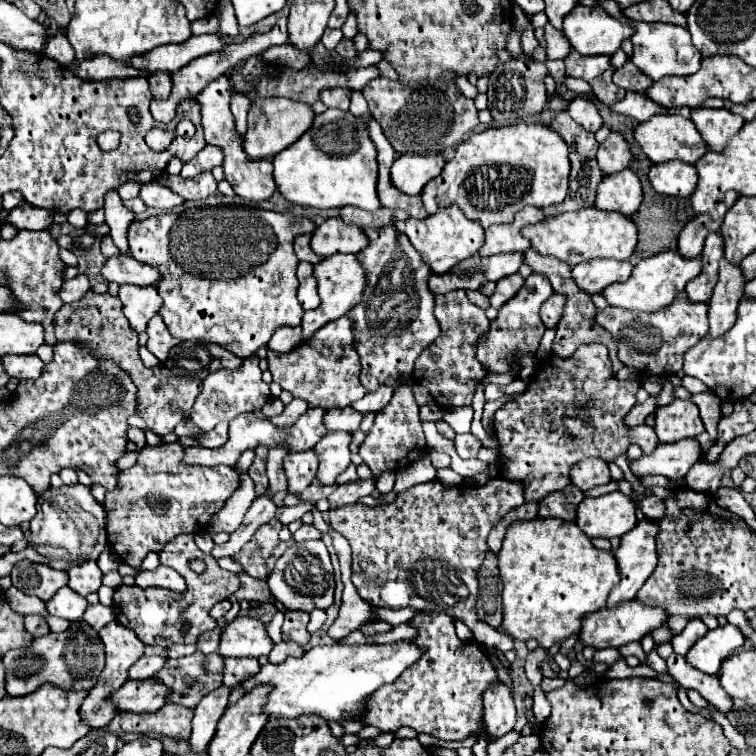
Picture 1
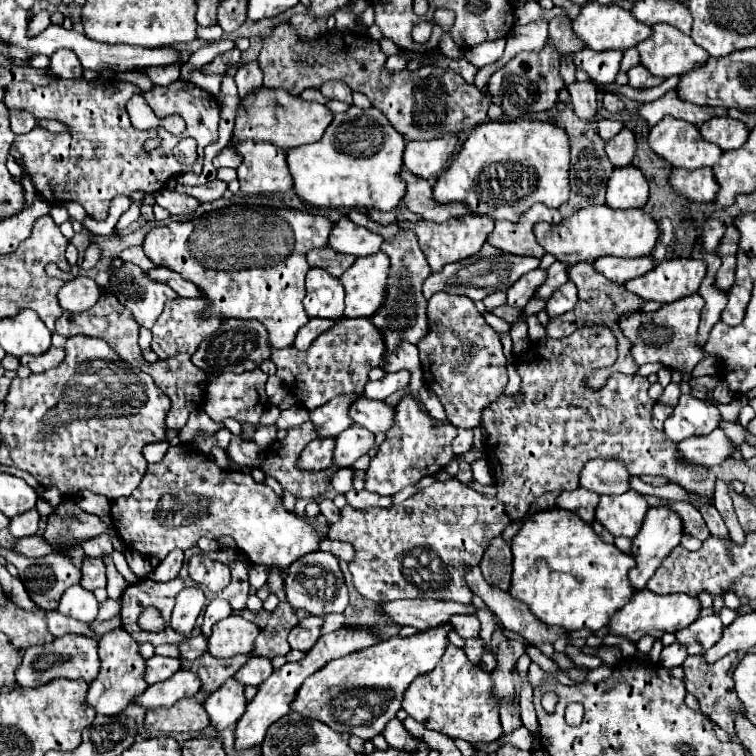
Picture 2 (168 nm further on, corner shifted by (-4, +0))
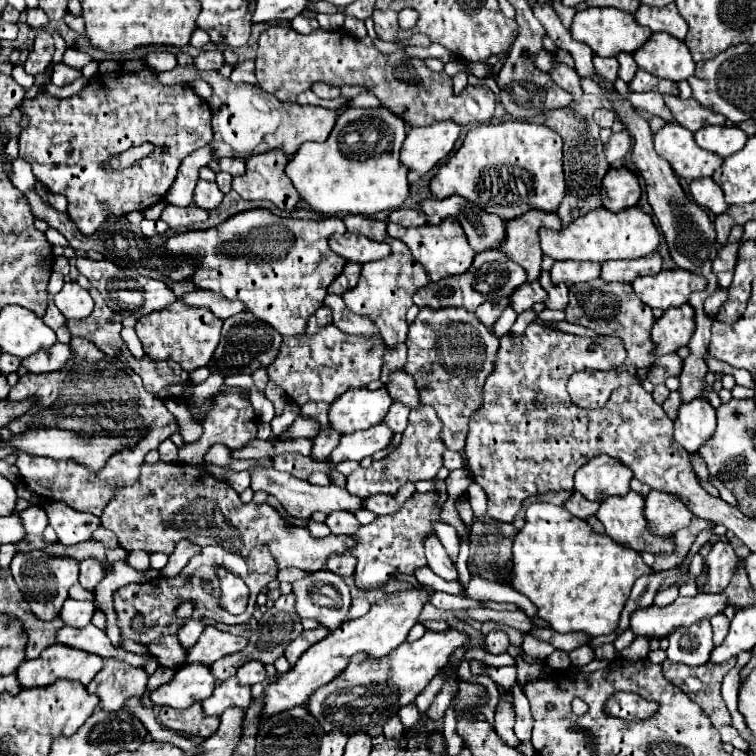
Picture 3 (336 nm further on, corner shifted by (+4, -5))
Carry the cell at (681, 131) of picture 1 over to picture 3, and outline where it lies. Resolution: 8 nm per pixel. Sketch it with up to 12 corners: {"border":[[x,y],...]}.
{"border":[[679,124],[655,134],[655,150],[685,180],[713,176],[721,156]]}

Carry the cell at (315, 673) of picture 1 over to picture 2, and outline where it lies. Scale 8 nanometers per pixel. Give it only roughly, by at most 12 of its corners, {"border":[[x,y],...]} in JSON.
{"border":[[445,625],[329,661],[291,711],[379,735],[417,675],[439,663]]}

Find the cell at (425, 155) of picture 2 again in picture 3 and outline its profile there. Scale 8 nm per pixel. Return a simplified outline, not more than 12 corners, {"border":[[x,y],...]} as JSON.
{"border":[[451,120],[411,128],[401,148],[409,170],[427,174],[453,150]]}

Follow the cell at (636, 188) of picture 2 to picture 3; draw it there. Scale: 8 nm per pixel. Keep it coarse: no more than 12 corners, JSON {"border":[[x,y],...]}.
{"border":[[613,166],[603,178],[603,206],[631,208],[641,198],[637,176]]}

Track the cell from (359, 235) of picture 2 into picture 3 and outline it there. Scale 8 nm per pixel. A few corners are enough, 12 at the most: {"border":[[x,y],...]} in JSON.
{"border":[[361,234],[331,236],[333,252],[359,264],[391,254],[387,242]]}

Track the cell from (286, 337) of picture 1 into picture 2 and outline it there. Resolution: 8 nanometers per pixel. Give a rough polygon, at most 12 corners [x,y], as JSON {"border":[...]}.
{"border":[[309,319],[299,329],[293,347],[309,349],[321,331],[333,327],[331,319]]}

